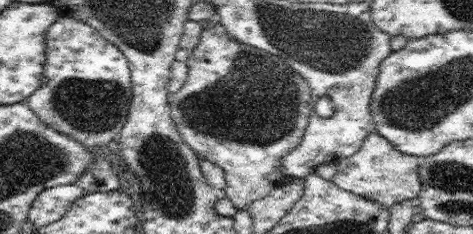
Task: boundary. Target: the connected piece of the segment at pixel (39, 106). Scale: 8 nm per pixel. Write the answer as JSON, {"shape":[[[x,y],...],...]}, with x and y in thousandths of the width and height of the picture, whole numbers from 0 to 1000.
{"shape":[[[123,73],[99,132],[95,197],[95,312],[82,372],[57,423],[61,457],[91,526],[154,590],[180,632],[222,637],[235,603],[245,598],[268,517],[281,415],[271,252],[197,115],[154,73]]]}

